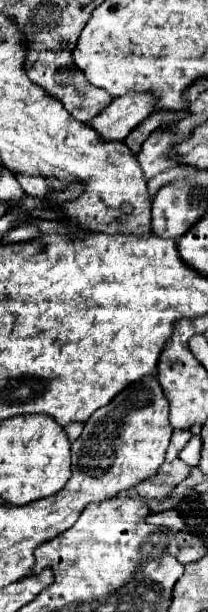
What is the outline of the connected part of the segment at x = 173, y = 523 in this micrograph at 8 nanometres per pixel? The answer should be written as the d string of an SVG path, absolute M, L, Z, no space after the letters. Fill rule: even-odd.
M175 509L161 511L161 513L153 513L153 517L149 521L155 523L155 525L165 525L171 531L183 531L185 529L185 521L181 519L181 515Z

